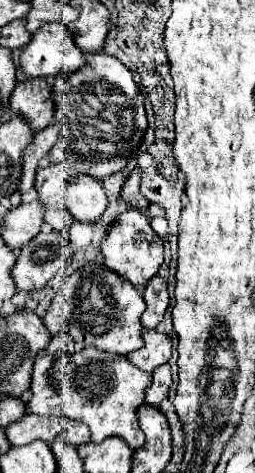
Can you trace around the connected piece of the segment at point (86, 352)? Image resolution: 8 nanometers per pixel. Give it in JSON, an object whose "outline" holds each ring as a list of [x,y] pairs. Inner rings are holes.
{"outline":[[[50,347],[42,349],[34,359],[32,373],[32,399],[28,409],[36,415],[64,415],[74,421],[86,423],[92,433],[92,441],[100,443],[106,437],[118,435],[132,449],[142,447],[144,435],[138,425],[136,409],[144,403],[144,391],[150,385],[152,375],[134,367],[124,355],[86,347],[70,355],[64,363],[64,353],[50,353]]]}

